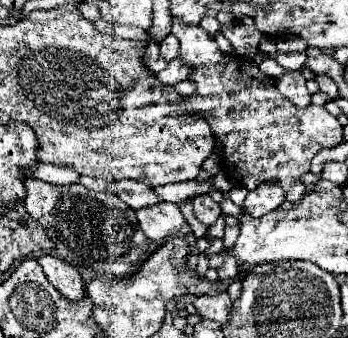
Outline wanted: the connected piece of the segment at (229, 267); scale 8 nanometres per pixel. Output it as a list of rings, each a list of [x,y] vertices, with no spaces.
[[[228,257],[228,259],[224,261],[224,265],[218,269],[218,275],[220,275],[220,279],[234,277],[236,273],[238,273],[238,263],[234,261],[234,257]]]

